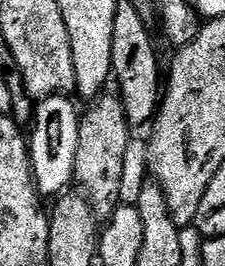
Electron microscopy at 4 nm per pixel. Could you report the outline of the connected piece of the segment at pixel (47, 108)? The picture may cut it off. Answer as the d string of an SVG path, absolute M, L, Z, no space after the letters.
M67 96L44 98L34 107L33 125L29 130L29 149L31 151L31 172L40 195L58 195L72 185L75 176L75 157L77 156L77 136L79 135L80 111L75 111L72 99Z

